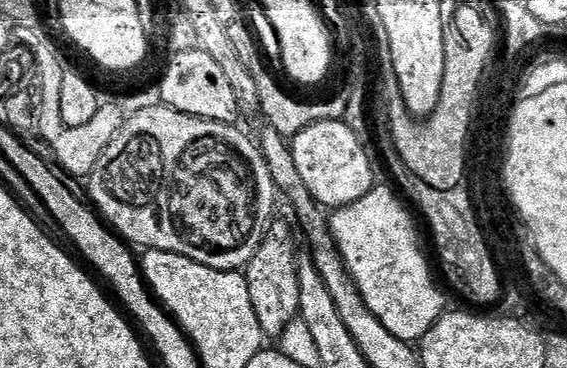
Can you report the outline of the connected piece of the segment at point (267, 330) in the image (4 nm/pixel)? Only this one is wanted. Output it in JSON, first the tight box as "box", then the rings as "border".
{"box":[244,219,300,339],"border":[[[276,219],[271,222],[270,230],[265,233],[260,247],[244,270],[252,309],[260,322],[263,336],[267,338],[276,339],[284,327],[297,318],[300,301],[297,258],[289,225]]]}

